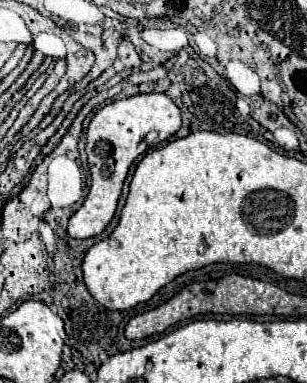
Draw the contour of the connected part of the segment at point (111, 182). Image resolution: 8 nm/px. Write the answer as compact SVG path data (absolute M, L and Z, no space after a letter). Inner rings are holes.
M144 93L112 101L94 115L86 131L86 157L92 185L82 207L70 217L68 233L74 239L94 237L104 231L104 227L114 217L124 179L134 159L144 155L144 151L150 147L170 139L180 129L180 121L180 109L164 93Z

